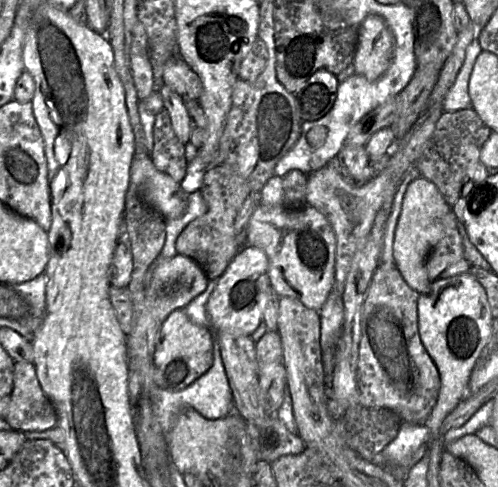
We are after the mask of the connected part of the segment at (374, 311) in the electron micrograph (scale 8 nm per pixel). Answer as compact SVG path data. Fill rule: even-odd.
M379 263L372 276L362 308L361 339L356 371L359 403L362 406L391 409L398 415L401 422L411 424L425 423L437 402L440 390L439 371L419 335L419 296L420 294L405 282L395 264Z

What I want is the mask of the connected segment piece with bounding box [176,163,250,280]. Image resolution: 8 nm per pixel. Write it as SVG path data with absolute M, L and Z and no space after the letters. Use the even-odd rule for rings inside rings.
M221 163L214 168L207 168L204 182L199 190L207 205L207 211L202 216L190 222L182 231L176 242L176 250L180 255L190 257L205 271L210 280L219 278L228 267L231 260L240 250L234 229L235 218L250 195L250 188L246 180L229 163Z

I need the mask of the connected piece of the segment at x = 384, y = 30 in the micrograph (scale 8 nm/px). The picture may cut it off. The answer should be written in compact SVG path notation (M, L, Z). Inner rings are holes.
M377 15L366 16L359 27L354 70L370 81L377 80L389 67L394 51L392 32Z

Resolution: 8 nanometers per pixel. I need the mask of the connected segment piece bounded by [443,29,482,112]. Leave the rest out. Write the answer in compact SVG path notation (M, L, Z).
M476 29L472 42L466 49L466 55L463 65L457 75L457 78L446 95L443 102L443 110L446 112L455 112L457 110L471 108L471 99L469 96L469 80L477 57L482 53L478 41L479 31Z

